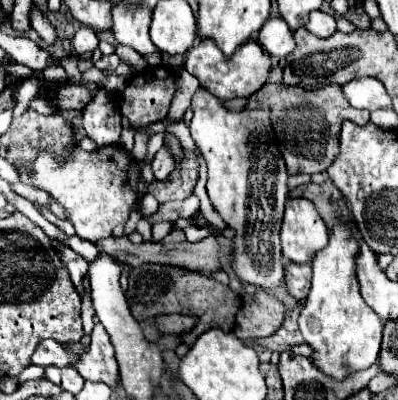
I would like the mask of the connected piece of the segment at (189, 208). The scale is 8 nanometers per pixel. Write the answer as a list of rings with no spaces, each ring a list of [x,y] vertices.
[[[195,195],[187,197],[185,201],[169,201],[165,205],[159,205],[157,213],[147,217],[151,225],[161,223],[161,221],[177,221],[177,219],[189,219],[193,213],[199,211],[199,199]]]

